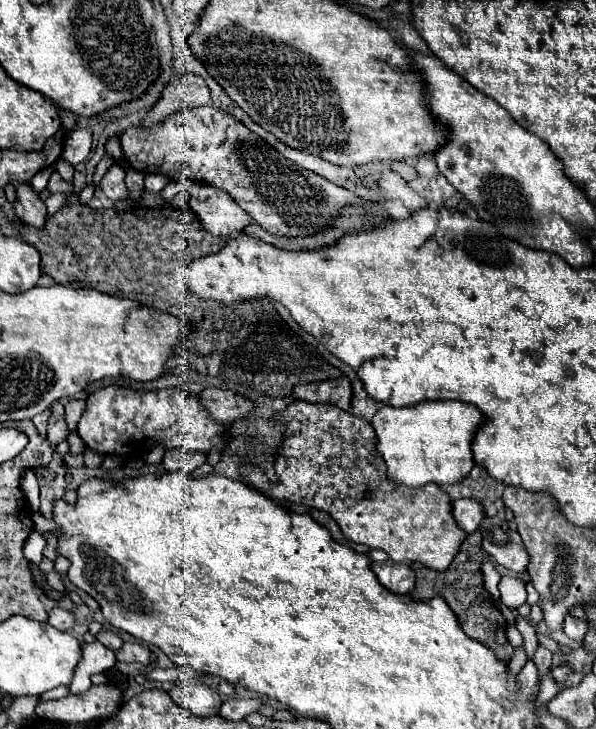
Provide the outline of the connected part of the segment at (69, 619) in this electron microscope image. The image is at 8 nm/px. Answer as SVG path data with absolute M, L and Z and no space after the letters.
M52 608L52 610L48 612L48 622L50 622L54 628L58 628L58 630L68 632L68 630L74 626L74 614L72 614L72 612L66 612L66 610L62 610L62 608Z

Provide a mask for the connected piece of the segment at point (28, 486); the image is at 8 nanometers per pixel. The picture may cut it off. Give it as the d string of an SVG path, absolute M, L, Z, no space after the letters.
M26 469L24 475L20 480L21 490L30 504L30 508L33 512L37 512L40 507L40 498L39 498L39 485L37 477L33 469Z

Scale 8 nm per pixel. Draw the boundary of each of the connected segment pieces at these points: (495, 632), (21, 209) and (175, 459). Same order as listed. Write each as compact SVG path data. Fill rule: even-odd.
M480 530L468 534L466 540L460 544L460 550L458 550L454 562L450 564L450 568L446 572L436 572L436 570L424 568L422 564L414 562L412 568L416 572L416 586L410 592L410 596L414 596L414 600L430 600L434 596L442 596L446 600L446 604L458 616L460 626L468 636L494 648L502 656L502 660L510 660L514 648L508 644L508 638L506 638L506 626L508 624L506 624L502 612L498 610L494 598L490 596L490 592L484 588L480 566L482 566L486 554L480 548L480 544L482 544L482 532Z
M20 184L16 188L16 192L18 192L18 200L14 204L16 216L28 226L42 228L46 224L46 218L48 218L46 204L38 198L38 194L28 184Z
M166 450L164 454L164 468L168 472L192 472L198 466L202 466L206 462L206 454L204 452L192 452L192 450Z

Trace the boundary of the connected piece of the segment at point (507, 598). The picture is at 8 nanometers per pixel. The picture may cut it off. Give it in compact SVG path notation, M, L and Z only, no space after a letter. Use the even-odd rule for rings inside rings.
M504 576L498 584L500 590L500 600L508 606L508 608L518 608L520 604L526 602L526 588L524 582L518 580L516 576Z

